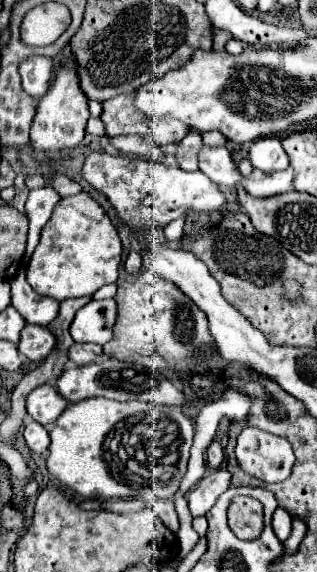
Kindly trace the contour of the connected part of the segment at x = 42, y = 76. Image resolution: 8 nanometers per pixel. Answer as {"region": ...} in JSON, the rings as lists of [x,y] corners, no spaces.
{"region":[[[30,55],[20,63],[18,73],[22,79],[22,89],[30,97],[40,99],[48,91],[50,79],[54,77],[54,65],[52,65],[52,59],[48,57]]]}

